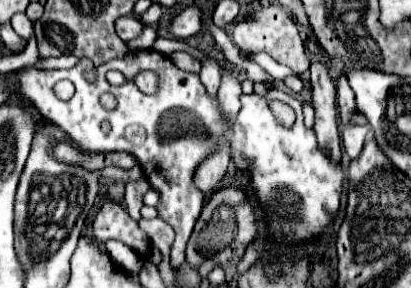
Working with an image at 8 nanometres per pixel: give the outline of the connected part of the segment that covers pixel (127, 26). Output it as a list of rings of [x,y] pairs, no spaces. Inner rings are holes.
[[[124,16],[120,20],[116,20],[116,34],[124,40],[124,42],[130,42],[132,38],[136,38],[142,30],[142,24],[138,18],[134,16]]]

